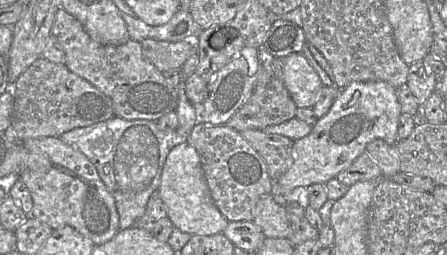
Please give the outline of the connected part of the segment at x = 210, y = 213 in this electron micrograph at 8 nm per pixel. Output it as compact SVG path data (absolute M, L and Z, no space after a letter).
M183 142L171 149L163 166L158 190L166 207L167 217L174 227L192 236L223 234L229 221L214 204L198 152L190 143Z

